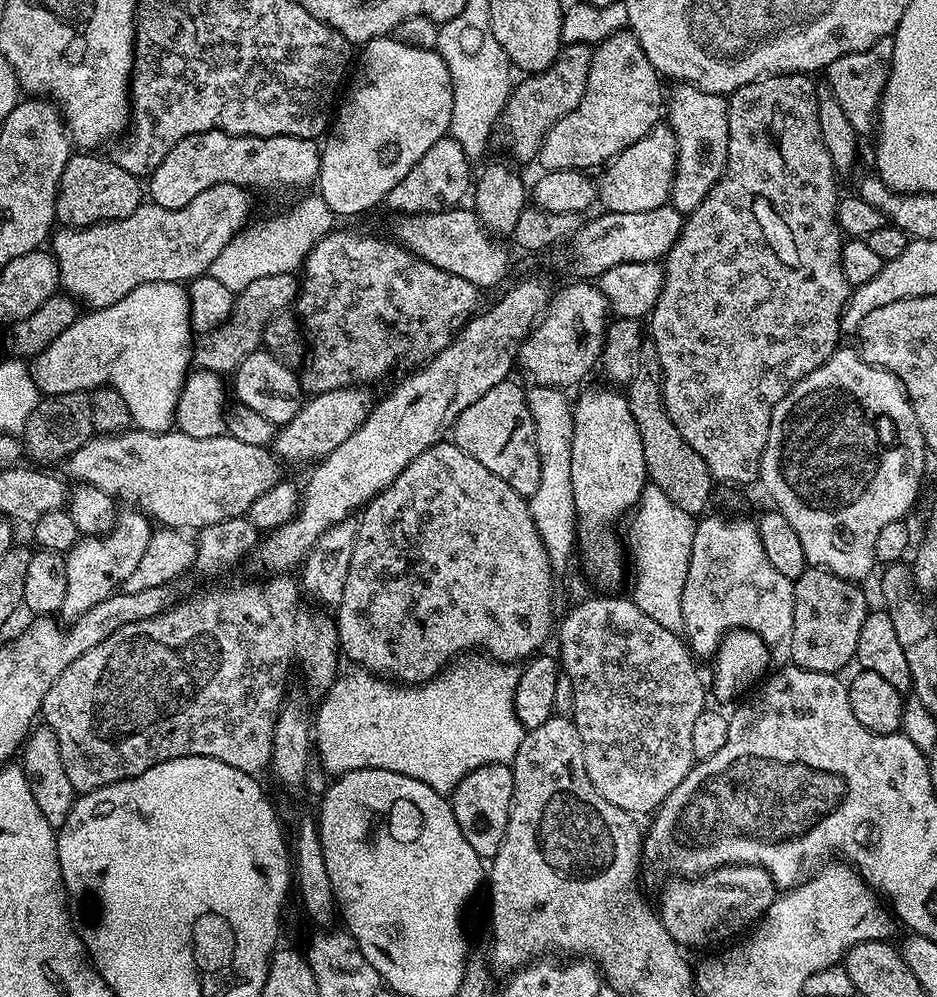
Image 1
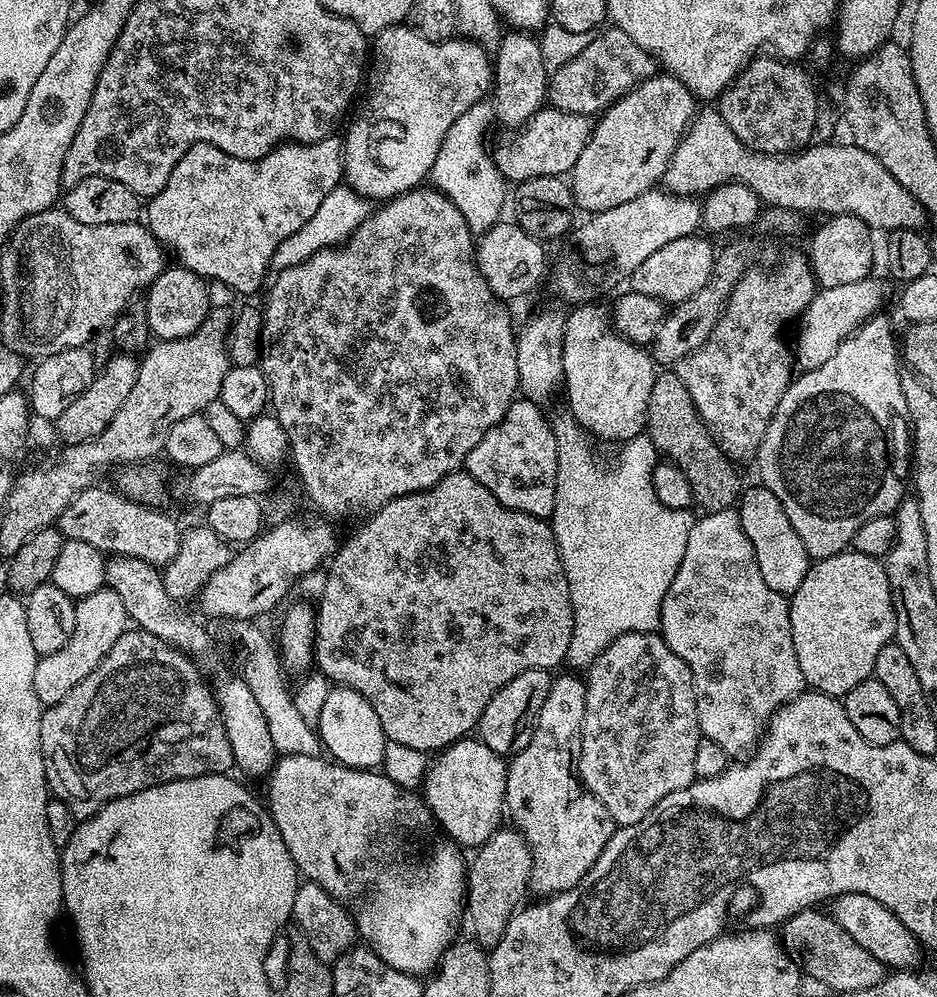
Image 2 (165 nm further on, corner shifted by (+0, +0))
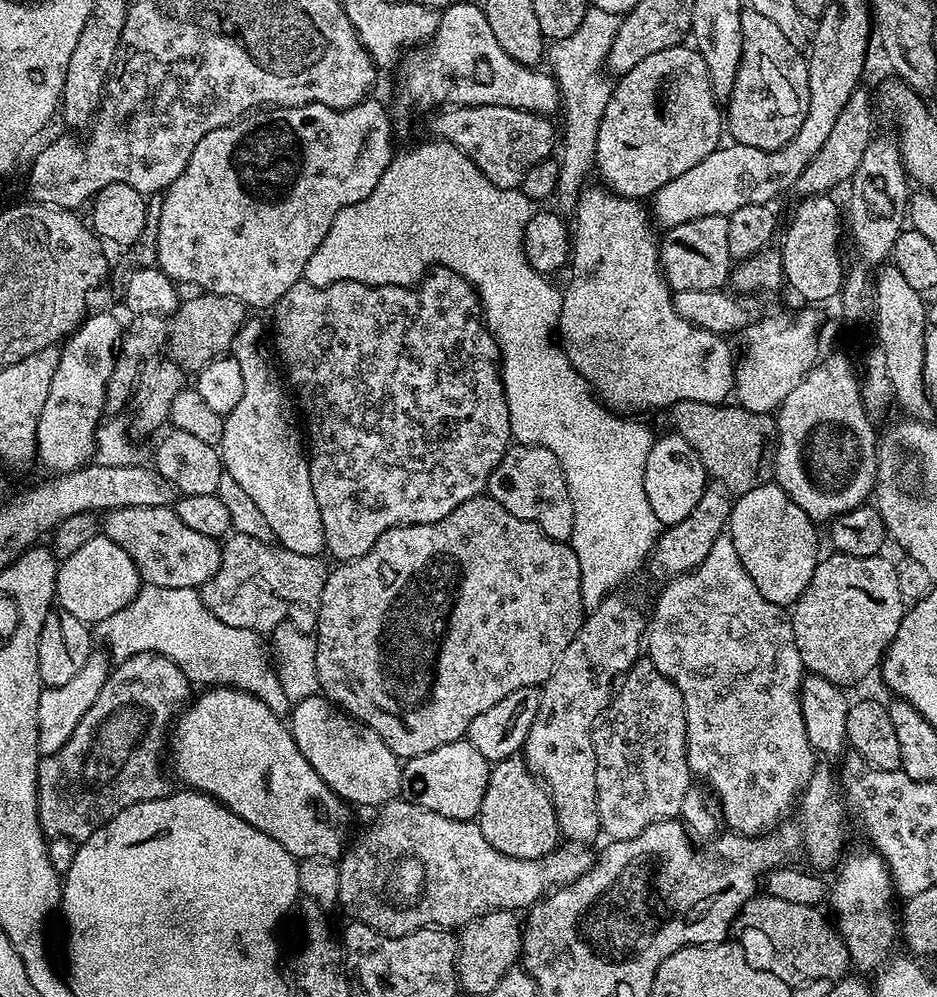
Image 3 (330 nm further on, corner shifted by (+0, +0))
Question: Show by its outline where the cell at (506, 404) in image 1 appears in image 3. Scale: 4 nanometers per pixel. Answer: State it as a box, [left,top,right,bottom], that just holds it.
[486,443,574,541]

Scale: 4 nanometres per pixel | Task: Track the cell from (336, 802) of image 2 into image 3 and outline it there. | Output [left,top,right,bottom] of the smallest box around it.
[170,686,350,860]

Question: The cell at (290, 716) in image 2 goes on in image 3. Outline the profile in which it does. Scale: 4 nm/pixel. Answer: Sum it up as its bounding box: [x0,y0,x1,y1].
[92,584,290,718]

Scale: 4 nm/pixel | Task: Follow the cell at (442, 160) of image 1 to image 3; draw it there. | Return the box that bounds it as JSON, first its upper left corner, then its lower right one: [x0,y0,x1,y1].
[270,266,512,562]

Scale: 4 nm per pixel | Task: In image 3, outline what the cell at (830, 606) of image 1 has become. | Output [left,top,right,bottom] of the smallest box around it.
[791,554,906,686]

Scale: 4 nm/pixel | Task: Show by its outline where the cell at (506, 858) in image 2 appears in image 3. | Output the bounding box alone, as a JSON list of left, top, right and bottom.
[478,755,561,860]

